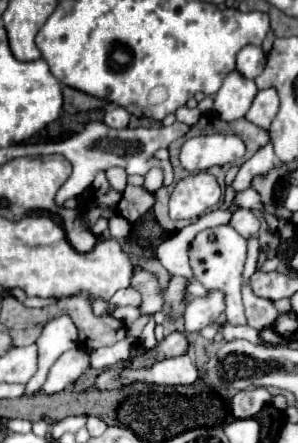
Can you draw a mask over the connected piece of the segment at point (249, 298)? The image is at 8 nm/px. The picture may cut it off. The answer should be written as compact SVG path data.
M244 272L244 282L242 282L242 298L244 298L244 308L246 308L246 318L248 326L254 330L264 330L270 328L278 316L278 310L274 308L272 300L260 298L252 292L250 288L250 274Z

